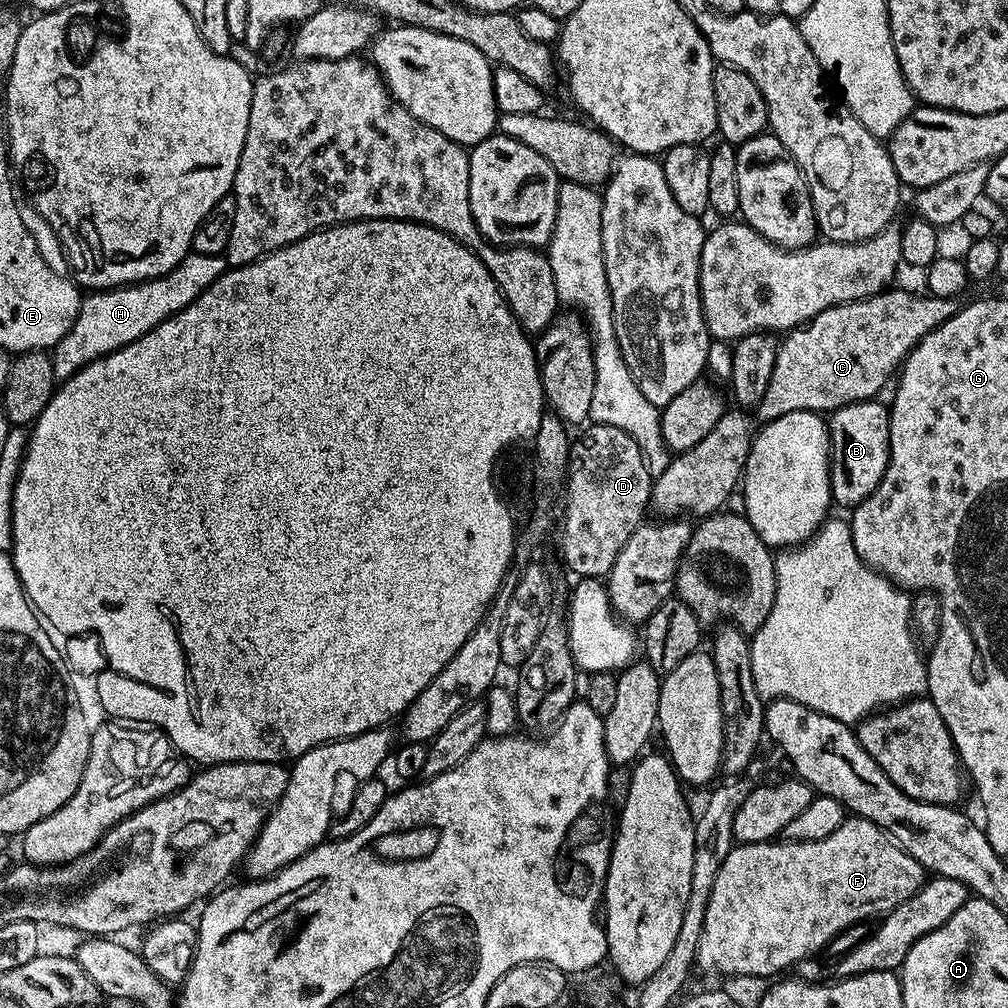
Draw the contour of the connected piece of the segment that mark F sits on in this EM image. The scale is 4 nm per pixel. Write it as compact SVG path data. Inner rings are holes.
M849 815L834 830L834 834L826 834L821 840L797 840L795 842L765 842L762 844L737 843L729 850L717 878L714 879L713 890L710 891L709 905L706 906L705 924L702 926L701 940L698 942L695 967L704 972L713 972L716 976L772 976L775 972L784 972L788 967L799 965L800 961L814 955L831 945L839 932L847 930L851 924L859 920L868 920L871 916L879 917L887 914L891 908L897 908L906 898L910 898L920 889L926 879L924 867L906 850L901 848L888 833L880 829L874 822L864 820L860 816Z

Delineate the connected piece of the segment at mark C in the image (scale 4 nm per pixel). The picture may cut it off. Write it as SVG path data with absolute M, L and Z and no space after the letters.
M889 287L878 296L868 296L864 300L852 300L849 304L836 304L822 310L813 320L805 320L798 328L791 329L785 340L779 341L774 362L774 374L756 405L755 415L767 422L782 418L782 414L791 412L818 412L831 414L836 409L853 404L859 400L871 400L879 397L880 391L888 384L888 379L897 375L904 359L915 348L916 343L926 334L930 334L942 322L962 307L955 296L938 298L931 294L915 296L904 288Z

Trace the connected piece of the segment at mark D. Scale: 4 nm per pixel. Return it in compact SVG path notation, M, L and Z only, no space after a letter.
M593 422L584 430L580 441L571 445L568 458L568 479L562 496L564 521L558 524L560 560L576 578L604 578L630 534L645 519L644 511L649 511L654 477L630 434L617 426Z

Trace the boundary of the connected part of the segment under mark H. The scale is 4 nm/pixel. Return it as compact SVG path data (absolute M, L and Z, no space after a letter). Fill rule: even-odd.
M191 251L165 276L144 280L140 284L125 284L122 288L89 291L80 301L78 318L74 318L70 330L51 349L52 369L57 381L68 380L99 356L108 356L122 350L122 346L130 346L130 342L138 342L142 334L154 330L154 326L190 306L190 302L199 298L229 267L223 255Z

